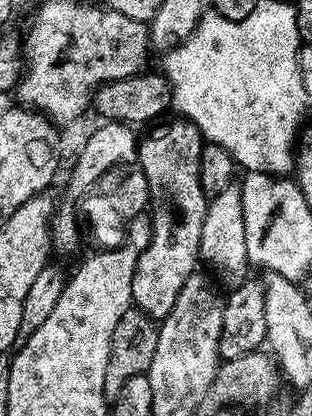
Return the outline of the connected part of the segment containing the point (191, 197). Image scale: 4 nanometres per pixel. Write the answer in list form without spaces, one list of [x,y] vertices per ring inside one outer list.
[[[161,120],[150,125],[146,129],[149,131],[145,135],[142,133],[137,143],[136,165],[147,176],[153,235],[135,264],[135,276],[131,280],[132,305],[154,320],[160,320],[169,315],[171,308],[175,308],[175,296],[179,296],[179,288],[183,288],[186,280],[198,269],[201,256],[199,244],[203,236],[203,216],[207,216],[209,207],[209,198],[203,192],[201,183],[203,139],[199,128],[193,122],[169,121]]]

